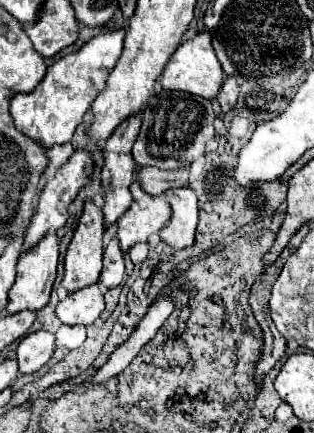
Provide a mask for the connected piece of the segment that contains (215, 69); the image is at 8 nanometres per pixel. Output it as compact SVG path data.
M202 31L198 35L194 35L192 39L186 39L178 49L176 53L170 57L170 61L166 63L164 67L164 73L162 73L162 87L164 89L178 89L178 91L188 91L192 95L200 95L204 99L214 99L222 87L222 81L224 81L224 71L216 59L216 53L212 49L212 43L210 43L210 33L208 31Z

